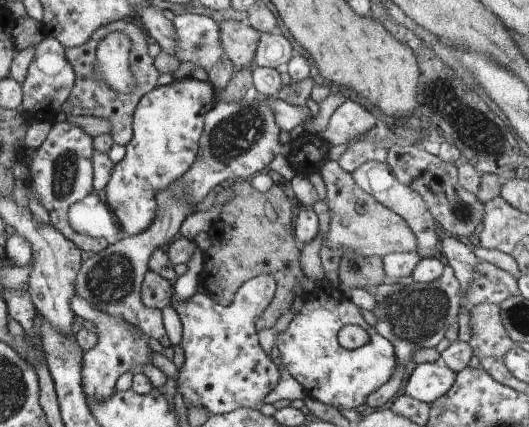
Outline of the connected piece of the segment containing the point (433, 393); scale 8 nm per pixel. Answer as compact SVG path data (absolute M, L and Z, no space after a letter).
M436 361L417 364L404 386L404 392L409 397L431 404L452 390L456 375Z

